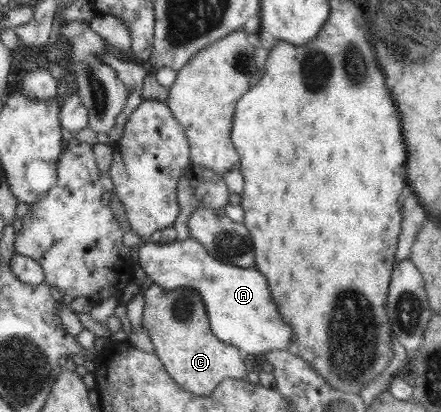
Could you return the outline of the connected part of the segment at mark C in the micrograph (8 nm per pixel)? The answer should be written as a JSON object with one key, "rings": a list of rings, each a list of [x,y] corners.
{"rings":[[[152,283],[144,293],[144,300],[145,306],[142,319],[144,332],[152,338],[157,356],[163,361],[167,372],[170,372],[170,375],[183,388],[197,396],[207,396],[214,391],[214,388],[223,379],[233,378],[239,380],[245,377],[245,370],[243,370],[245,366],[243,366],[243,362],[239,358],[238,348],[231,344],[225,344],[211,331],[205,304],[198,292],[195,292],[192,288],[183,287],[177,288],[175,291],[169,291],[159,287],[158,284]]]}

